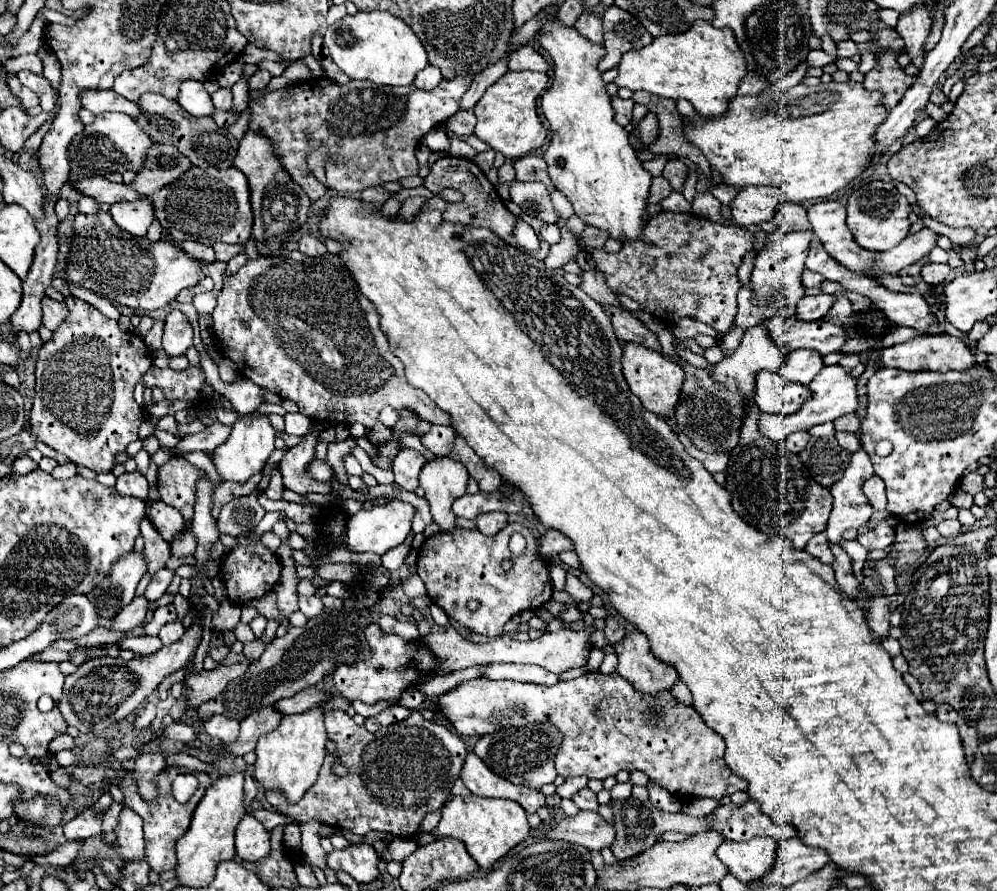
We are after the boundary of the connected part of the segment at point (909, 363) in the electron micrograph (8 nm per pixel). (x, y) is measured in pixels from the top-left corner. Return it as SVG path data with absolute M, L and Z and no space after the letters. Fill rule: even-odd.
M923 335L915 337L907 343L887 347L879 353L881 367L891 367L891 369L901 369L901 371L967 371L975 363L975 353L969 345L965 345L961 339L951 337L951 335Z

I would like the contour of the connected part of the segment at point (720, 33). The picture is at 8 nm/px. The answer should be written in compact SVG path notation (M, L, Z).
M695 21L693 27L685 33L661 35L661 37L655 37L651 45L625 53L617 69L619 69L619 75L615 83L619 87L627 87L631 91L645 89L649 93L655 93L659 97L669 97L669 99L687 99L703 117L713 117L713 115L725 113L729 107L729 101L735 97L737 83L745 77L745 55L741 55L741 49L729 27L717 29L709 21Z

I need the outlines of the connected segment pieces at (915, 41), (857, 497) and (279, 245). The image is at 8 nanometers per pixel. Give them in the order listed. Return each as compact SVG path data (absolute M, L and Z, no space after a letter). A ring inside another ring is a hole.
M919 5L907 13L901 13L897 23L897 33L905 39L905 51L909 53L909 57L917 67L923 65L925 57L923 43L929 35L929 29L931 29L931 15L927 5Z
M859 449L851 455L851 463L845 469L843 477L831 487L833 495L833 511L825 535L831 543L841 543L841 533L851 527L865 525L871 515L873 507L869 505L865 493L861 491L863 483L873 475L873 465L869 455Z
M247 131L239 143L233 165L241 173L245 173L249 181L251 209L253 209L253 239L259 257L277 257L279 249L283 249L285 243L291 239L291 235L299 231L307 221L311 199L299 185L295 185L295 181L291 181L289 173L285 173L281 161L273 155L273 143L267 137Z

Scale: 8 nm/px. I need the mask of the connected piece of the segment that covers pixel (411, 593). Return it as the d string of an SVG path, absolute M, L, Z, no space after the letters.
M413 569L413 573L411 573L411 577L405 581L405 583L401 583L403 585L403 591L405 591L405 595L409 597L409 599L413 599L413 597L421 597L421 595L425 595L425 585L421 583L421 579L419 579L419 575L415 573L415 569Z

